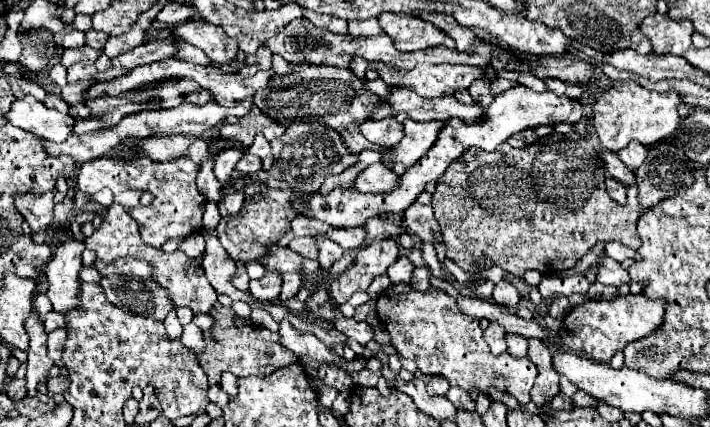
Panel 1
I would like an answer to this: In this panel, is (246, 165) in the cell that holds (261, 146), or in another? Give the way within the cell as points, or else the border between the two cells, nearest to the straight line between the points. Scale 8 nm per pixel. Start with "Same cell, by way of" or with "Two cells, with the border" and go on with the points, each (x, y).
Two cells, with the border (246, 151), (260, 158), (260, 161), (263, 165), (263, 172)

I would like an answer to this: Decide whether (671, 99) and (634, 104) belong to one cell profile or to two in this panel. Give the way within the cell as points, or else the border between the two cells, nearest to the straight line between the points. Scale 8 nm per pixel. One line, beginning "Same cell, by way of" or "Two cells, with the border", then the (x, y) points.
Same cell, by way of (653, 106)

